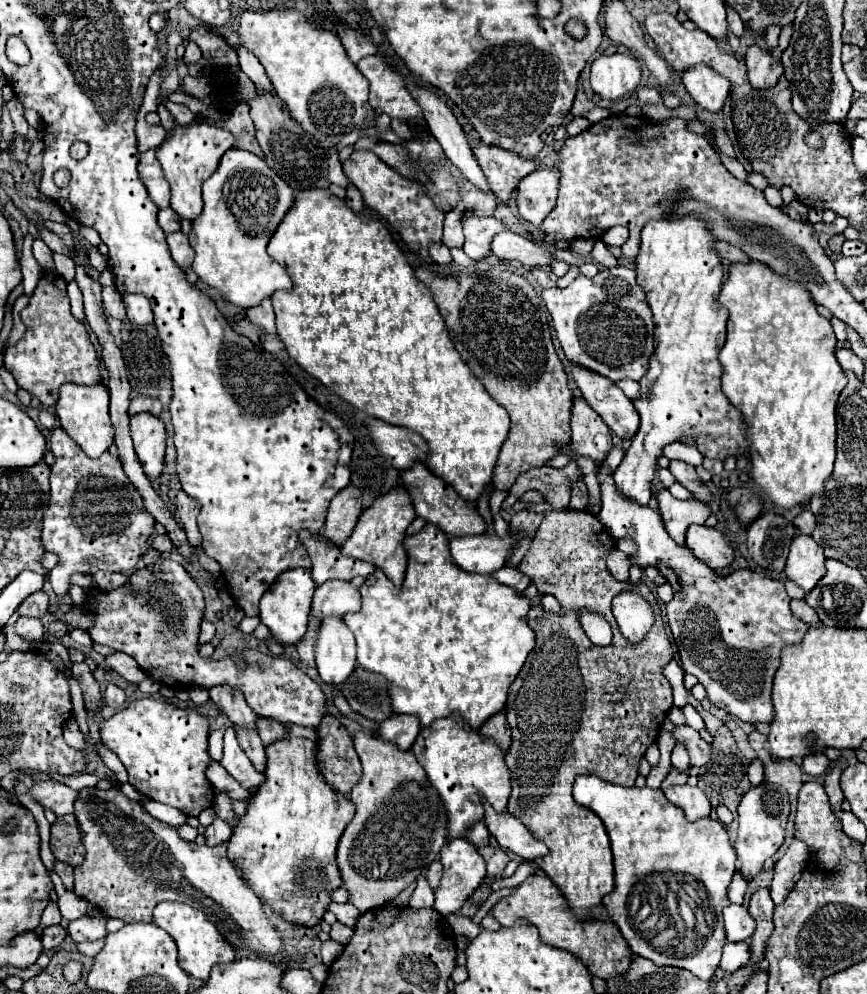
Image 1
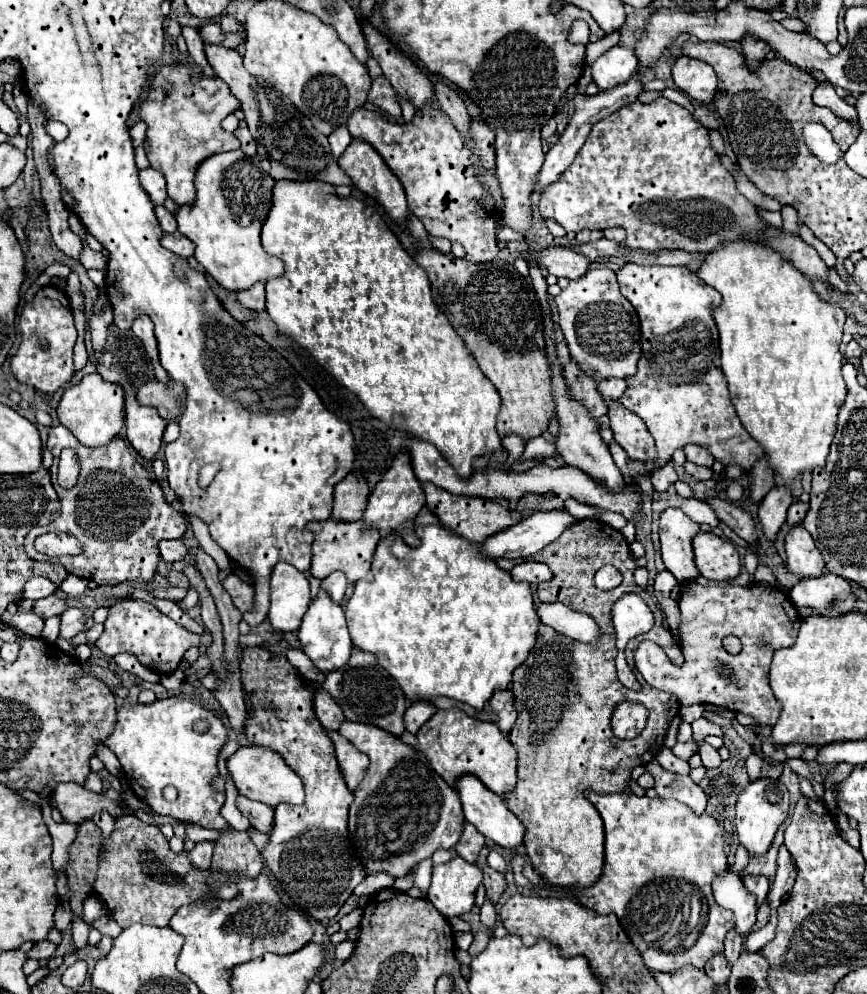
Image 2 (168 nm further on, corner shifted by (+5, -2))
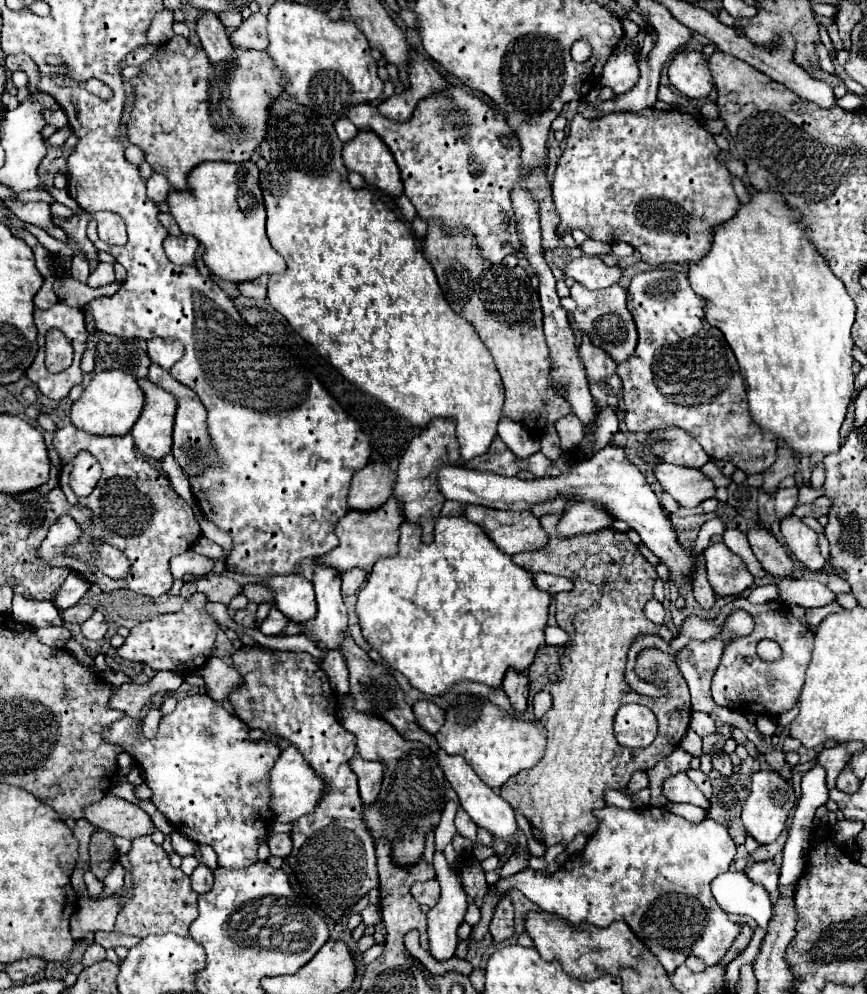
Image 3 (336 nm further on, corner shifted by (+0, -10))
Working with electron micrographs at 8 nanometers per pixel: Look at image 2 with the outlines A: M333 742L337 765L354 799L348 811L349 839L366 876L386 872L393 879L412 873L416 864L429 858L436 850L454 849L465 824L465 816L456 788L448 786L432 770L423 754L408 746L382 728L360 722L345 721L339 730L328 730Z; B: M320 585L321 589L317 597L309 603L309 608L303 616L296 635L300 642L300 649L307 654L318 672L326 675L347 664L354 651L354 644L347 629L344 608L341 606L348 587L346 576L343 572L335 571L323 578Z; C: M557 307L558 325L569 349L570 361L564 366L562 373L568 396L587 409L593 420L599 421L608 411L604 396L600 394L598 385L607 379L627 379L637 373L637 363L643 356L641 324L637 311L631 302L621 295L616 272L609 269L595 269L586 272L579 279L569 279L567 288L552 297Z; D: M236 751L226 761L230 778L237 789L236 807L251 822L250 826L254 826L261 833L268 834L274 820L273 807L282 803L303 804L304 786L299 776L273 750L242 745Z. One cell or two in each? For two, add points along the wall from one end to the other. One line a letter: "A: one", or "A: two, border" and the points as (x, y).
A: two, border (335, 731), (338, 731), (369, 760), (366, 772), (353, 791)
B: two, border (320, 591), (323, 590), (340, 605)
C: two, border (570, 360), (572, 359), (585, 374), (598, 384)
D: two, border (237, 790), (254, 800), (257, 799), (272, 807)

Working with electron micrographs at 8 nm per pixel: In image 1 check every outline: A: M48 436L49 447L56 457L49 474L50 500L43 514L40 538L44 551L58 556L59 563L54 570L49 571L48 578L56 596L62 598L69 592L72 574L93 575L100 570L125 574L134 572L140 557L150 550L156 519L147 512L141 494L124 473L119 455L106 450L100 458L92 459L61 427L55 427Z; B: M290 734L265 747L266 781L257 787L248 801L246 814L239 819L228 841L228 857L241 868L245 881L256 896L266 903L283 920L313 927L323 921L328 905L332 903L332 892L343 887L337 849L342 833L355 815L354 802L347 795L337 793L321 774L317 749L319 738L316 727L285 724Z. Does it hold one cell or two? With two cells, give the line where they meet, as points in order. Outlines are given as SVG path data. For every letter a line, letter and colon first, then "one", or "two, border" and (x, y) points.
A: one
B: one

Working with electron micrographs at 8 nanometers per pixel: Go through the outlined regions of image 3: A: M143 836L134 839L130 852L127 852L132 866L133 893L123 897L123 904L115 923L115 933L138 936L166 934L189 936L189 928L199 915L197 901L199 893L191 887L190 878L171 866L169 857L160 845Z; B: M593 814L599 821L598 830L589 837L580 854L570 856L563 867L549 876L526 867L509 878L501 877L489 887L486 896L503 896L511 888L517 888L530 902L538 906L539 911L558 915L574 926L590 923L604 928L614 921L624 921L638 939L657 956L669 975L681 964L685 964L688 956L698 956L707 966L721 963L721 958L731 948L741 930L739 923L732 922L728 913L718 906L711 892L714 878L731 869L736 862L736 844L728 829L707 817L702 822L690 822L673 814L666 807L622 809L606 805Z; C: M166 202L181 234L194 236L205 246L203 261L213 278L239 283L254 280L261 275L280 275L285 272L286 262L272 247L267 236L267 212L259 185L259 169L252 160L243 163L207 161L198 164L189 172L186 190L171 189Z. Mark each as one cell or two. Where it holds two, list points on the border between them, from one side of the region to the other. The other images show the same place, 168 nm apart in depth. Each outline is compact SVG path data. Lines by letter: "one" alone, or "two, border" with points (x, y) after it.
A: one
B: one
C: one

